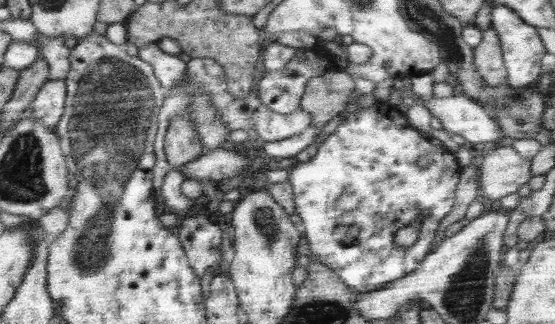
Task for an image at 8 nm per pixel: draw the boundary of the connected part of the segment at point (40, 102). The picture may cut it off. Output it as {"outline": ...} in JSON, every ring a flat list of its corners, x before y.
{"outline":[[50,80,33,101,30,115,37,117,38,121,43,121,45,126,55,130,66,115,67,99,68,80]]}

